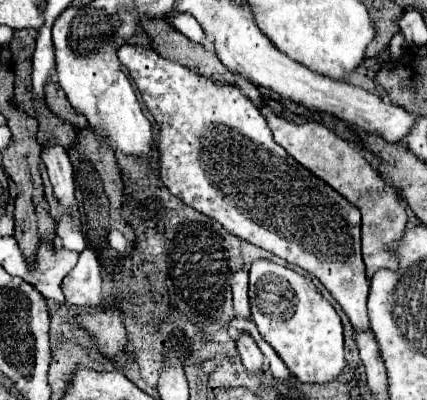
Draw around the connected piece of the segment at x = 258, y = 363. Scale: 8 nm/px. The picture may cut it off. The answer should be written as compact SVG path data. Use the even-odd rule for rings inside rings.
M243 332L237 340L237 350L241 354L241 360L243 360L243 366L249 374L261 374L265 370L265 364L263 364L263 354L261 350L257 348L255 340Z

